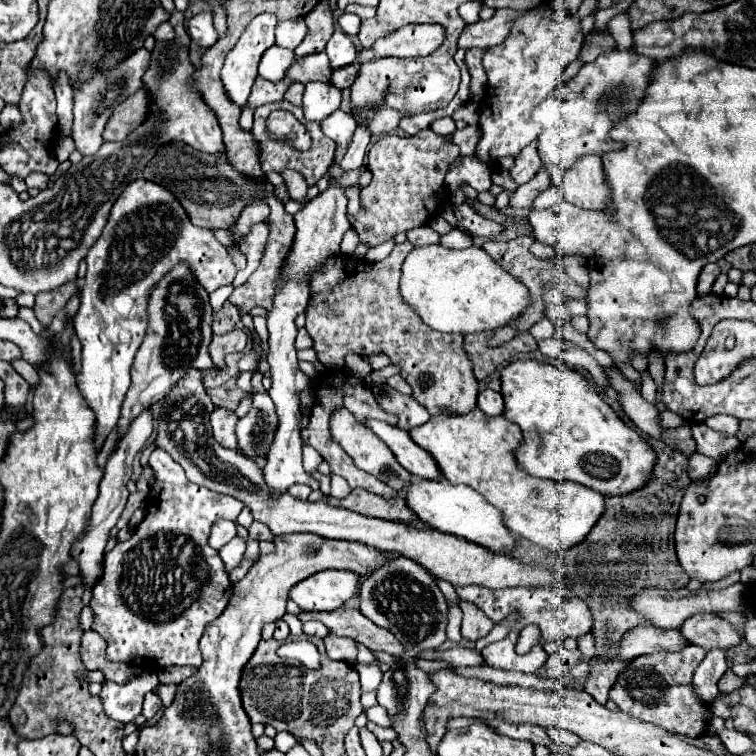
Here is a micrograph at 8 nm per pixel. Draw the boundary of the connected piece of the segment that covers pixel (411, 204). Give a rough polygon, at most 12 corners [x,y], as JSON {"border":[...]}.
{"border":[[420,130],[368,150],[350,218],[378,246],[434,218],[454,142]]}

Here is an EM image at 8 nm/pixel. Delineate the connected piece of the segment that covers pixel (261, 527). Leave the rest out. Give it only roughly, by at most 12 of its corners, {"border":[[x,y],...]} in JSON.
{"border":[[262,522],[248,528],[250,540],[272,540],[270,528]]}

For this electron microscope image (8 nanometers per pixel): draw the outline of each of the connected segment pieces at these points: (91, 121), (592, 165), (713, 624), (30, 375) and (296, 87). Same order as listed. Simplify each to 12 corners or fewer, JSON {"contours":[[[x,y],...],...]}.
{"contours":[[[140,48],[106,76],[74,88],[72,140],[102,146],[114,112],[142,86],[152,52]],[[582,156],[562,176],[564,198],[586,210],[610,202],[600,156]],[[694,614],[680,626],[704,650],[730,648],[740,634],[718,614]],[[22,358],[14,360],[12,366],[30,384],[38,382],[38,372],[34,366]],[[292,82],[284,98],[302,106],[304,84]]]}

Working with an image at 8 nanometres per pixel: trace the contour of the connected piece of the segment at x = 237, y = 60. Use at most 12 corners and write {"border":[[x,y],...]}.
{"border":[[274,14],[248,24],[222,68],[230,100],[244,106],[260,56],[274,44]]}

